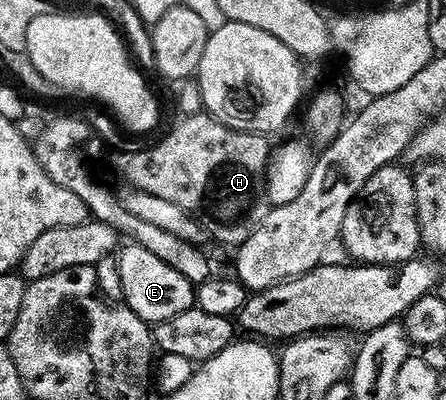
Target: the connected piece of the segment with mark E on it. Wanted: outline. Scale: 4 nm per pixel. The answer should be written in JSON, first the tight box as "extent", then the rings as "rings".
{"extent":[116,243,196,323],"rings":[[[135,243],[126,244],[124,250],[119,250],[116,258],[118,265],[118,272],[121,275],[121,287],[124,292],[123,304],[129,307],[143,319],[149,323],[157,321],[165,321],[174,315],[178,315],[182,311],[193,308],[196,300],[196,291],[194,284],[181,271],[176,271],[174,267],[170,267],[168,263],[164,263],[162,259],[154,255],[153,252],[148,251],[146,247],[142,247]]]}

